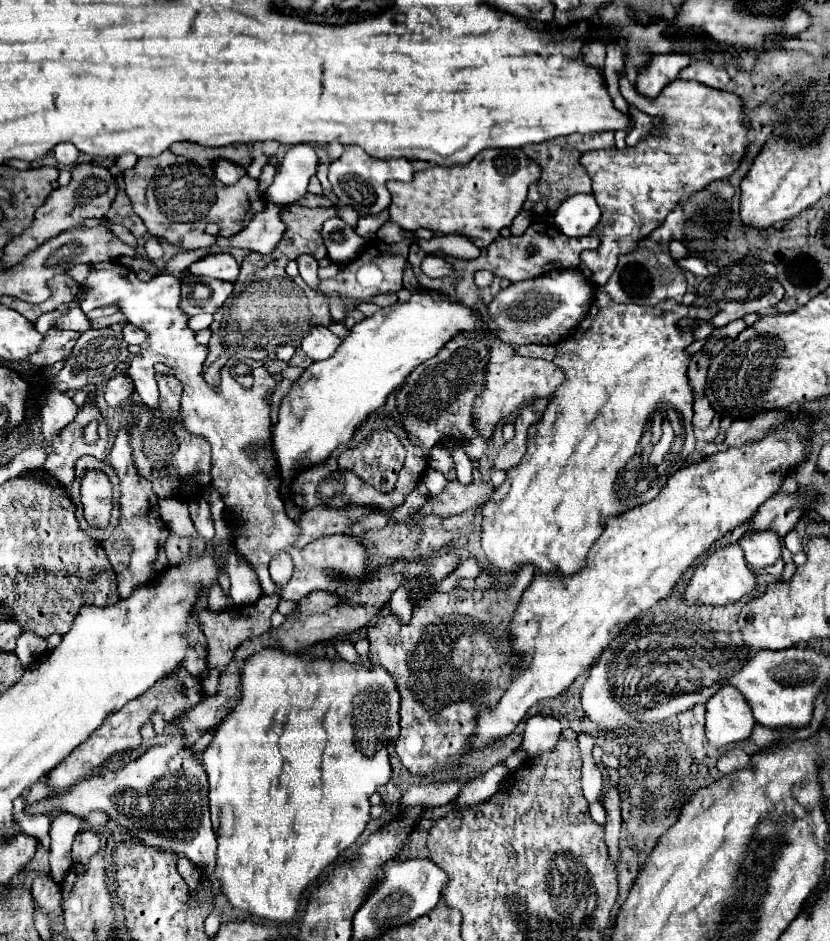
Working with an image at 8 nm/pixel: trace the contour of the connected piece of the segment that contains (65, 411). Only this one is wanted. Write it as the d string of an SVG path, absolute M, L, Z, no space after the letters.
M47 390L41 396L41 420L43 420L43 446L51 452L51 442L57 438L61 428L65 428L77 416L79 408L67 392Z

